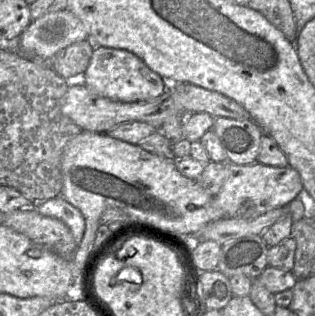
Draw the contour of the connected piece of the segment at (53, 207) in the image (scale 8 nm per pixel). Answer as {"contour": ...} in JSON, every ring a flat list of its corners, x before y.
{"contour":[[62,196,35,203,33,207,40,214,59,219,65,223,70,229,74,241,79,245,86,229,85,218,79,209,67,202]]}

